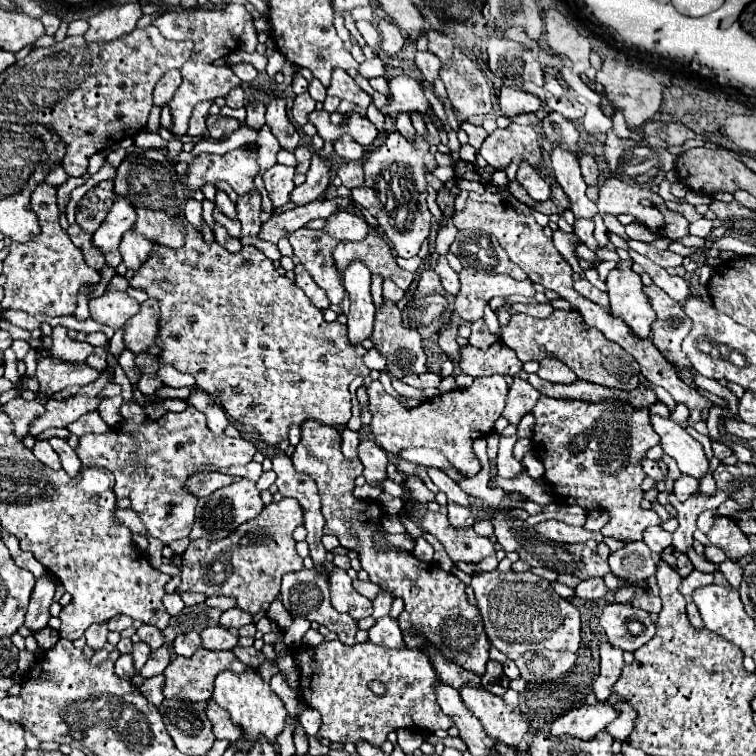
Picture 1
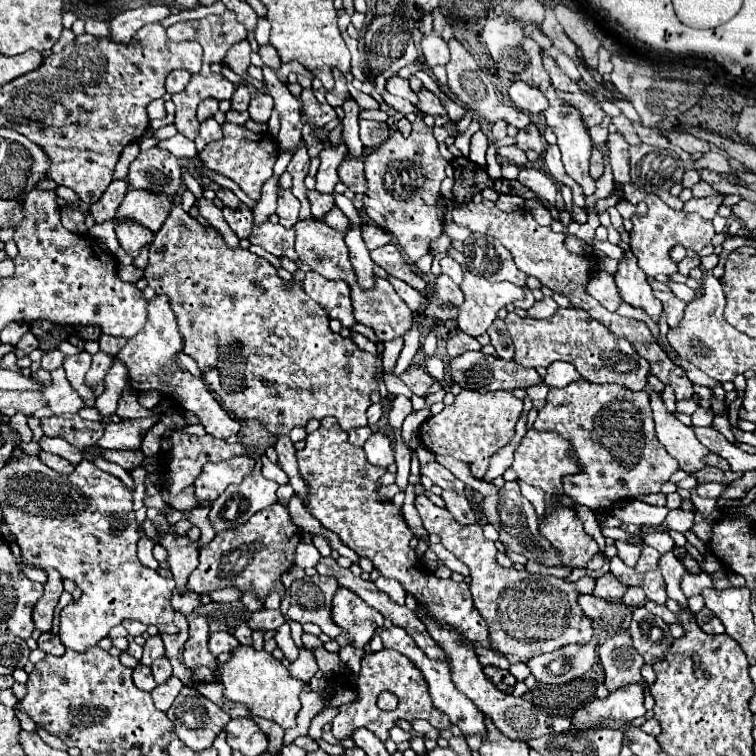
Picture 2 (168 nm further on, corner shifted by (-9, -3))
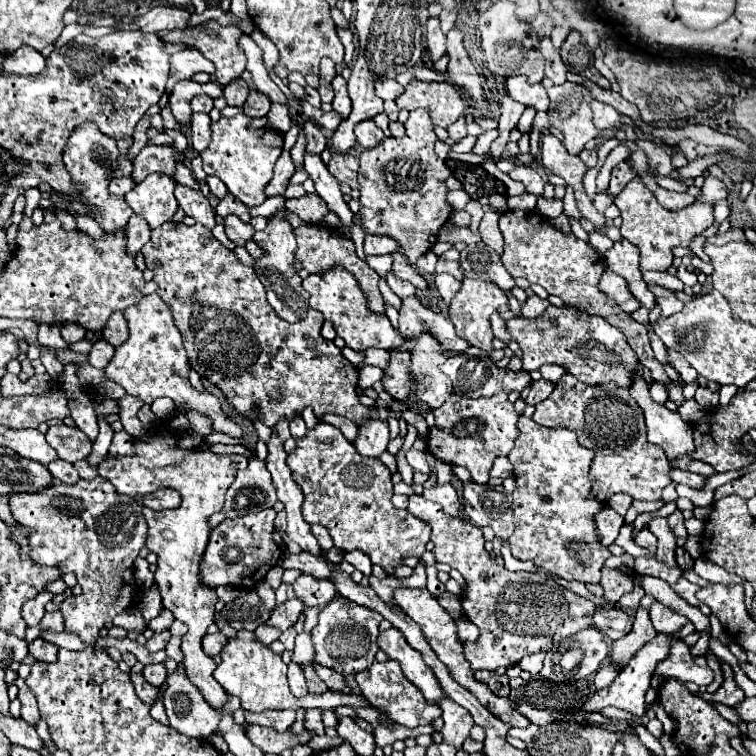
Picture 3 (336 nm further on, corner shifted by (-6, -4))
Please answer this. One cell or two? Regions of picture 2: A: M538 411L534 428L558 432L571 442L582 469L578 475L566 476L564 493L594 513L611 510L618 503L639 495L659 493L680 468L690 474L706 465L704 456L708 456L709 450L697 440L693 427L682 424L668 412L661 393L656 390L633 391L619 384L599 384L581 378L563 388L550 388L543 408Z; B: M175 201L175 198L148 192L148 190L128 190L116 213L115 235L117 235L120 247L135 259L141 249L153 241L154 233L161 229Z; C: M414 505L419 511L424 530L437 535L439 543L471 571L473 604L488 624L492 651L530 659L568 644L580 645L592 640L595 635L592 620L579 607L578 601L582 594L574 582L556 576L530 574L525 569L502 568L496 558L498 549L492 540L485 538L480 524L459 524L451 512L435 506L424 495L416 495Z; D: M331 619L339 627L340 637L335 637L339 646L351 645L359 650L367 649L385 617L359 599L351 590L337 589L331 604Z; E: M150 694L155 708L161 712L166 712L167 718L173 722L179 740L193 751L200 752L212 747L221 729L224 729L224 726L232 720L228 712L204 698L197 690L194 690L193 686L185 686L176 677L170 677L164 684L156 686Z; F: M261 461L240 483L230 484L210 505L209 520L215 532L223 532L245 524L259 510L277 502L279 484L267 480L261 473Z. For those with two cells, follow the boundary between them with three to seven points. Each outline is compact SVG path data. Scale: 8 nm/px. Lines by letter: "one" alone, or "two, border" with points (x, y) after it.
A: two, border (648, 390), (648, 402), (655, 437), (680, 467)
B: two, border (116, 220), (118, 218), (132, 219), (153, 233)
C: one
D: one
E: two, border (183, 684), (174, 698), (167, 711)
F: one

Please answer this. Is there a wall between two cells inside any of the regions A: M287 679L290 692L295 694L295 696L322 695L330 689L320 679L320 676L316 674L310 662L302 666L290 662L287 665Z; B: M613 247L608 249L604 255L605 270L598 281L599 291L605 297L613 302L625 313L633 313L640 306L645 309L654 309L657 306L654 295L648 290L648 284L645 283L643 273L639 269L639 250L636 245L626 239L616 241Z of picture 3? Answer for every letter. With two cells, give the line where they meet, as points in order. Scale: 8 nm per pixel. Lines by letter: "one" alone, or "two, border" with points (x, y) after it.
A: two, border (302, 666), (302, 672), (309, 693)
B: two, border (605, 269), (607, 268), (618, 274), (625, 281), (629, 292), (641, 305)

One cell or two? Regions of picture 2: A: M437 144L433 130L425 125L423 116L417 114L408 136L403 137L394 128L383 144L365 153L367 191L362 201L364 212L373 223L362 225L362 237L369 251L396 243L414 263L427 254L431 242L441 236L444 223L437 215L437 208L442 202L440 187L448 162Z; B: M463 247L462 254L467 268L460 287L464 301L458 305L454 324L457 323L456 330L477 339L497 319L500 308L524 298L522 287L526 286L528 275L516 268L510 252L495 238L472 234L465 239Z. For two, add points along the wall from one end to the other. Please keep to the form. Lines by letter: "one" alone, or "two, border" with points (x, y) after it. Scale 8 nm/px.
A: two, border (373, 224), (382, 227), (393, 238), (394, 242)
B: two, border (466, 270), (468, 269), (475, 274), (482, 275), (491, 281), (506, 280), (521, 287)

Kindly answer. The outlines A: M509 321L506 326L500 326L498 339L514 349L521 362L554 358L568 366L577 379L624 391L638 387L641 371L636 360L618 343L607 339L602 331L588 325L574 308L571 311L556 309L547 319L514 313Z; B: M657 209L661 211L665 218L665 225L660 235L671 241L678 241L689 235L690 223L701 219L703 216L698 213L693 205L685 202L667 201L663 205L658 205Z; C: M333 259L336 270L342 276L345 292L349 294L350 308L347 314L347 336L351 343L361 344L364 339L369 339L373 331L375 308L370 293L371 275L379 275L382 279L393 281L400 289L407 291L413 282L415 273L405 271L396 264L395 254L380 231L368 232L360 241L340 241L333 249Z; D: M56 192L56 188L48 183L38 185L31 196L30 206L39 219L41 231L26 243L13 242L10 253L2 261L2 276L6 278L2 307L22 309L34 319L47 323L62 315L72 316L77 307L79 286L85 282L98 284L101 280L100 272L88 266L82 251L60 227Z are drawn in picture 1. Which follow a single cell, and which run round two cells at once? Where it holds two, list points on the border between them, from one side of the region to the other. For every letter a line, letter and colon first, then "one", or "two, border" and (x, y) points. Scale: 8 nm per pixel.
A: one
B: two, border (665, 203), (668, 208), (679, 212), (690, 222)
C: two, border (371, 274), (359, 260), (354, 260), (343, 271), (342, 276)
D: one

